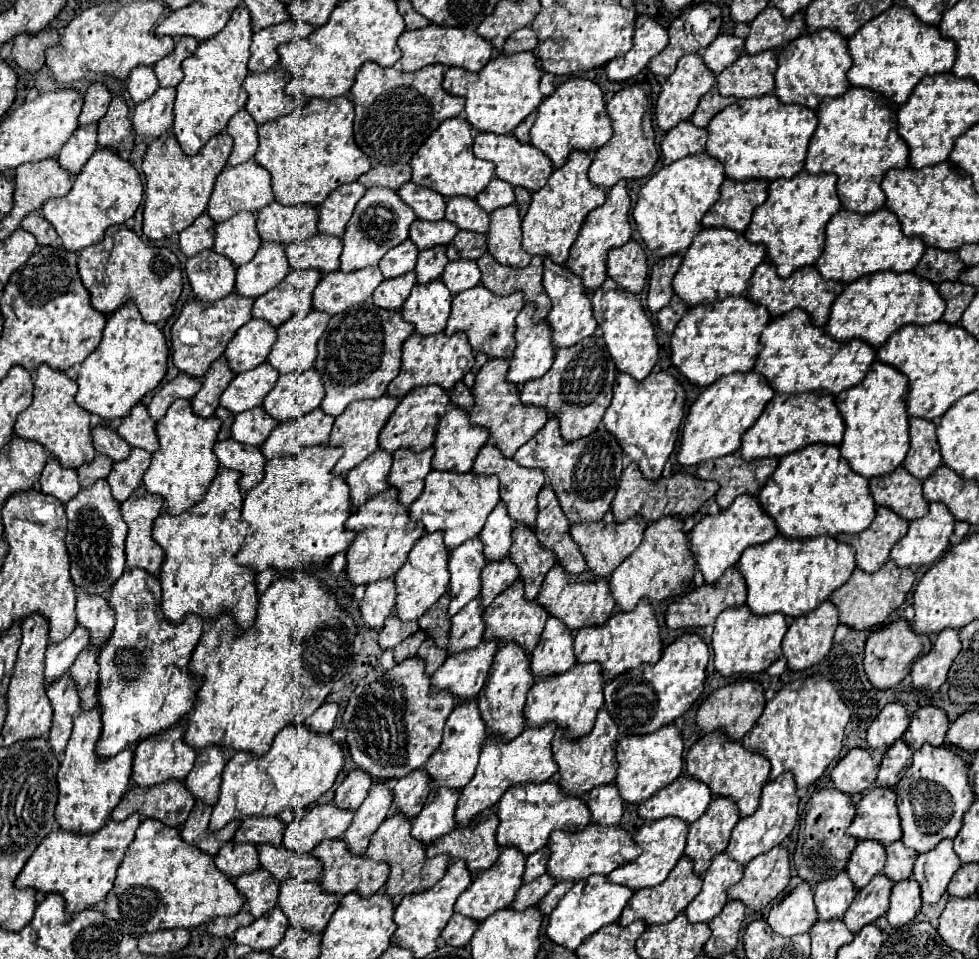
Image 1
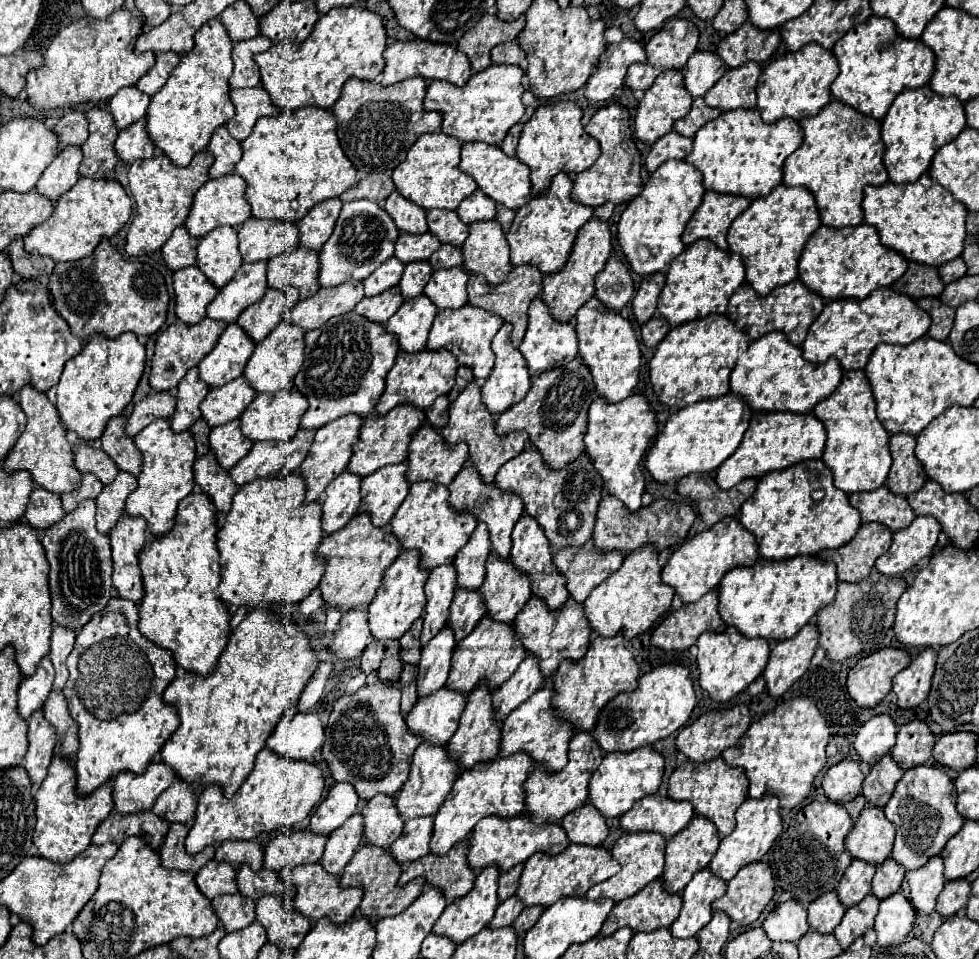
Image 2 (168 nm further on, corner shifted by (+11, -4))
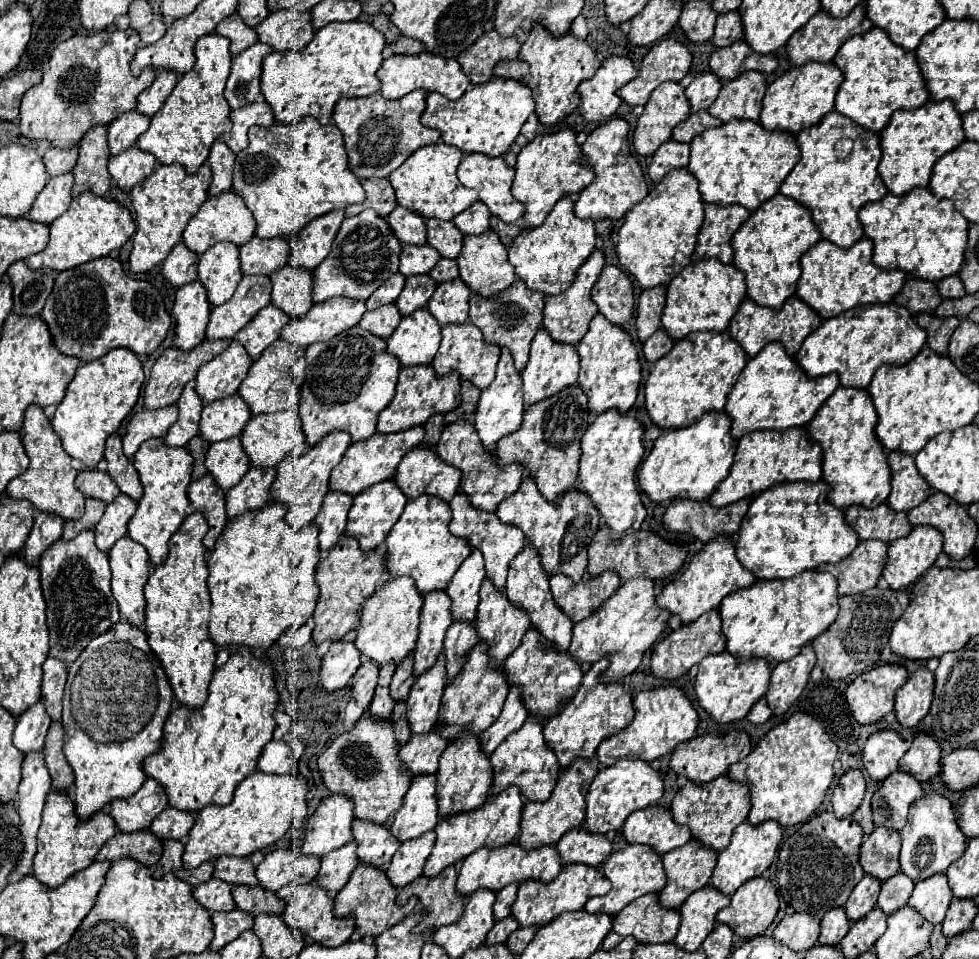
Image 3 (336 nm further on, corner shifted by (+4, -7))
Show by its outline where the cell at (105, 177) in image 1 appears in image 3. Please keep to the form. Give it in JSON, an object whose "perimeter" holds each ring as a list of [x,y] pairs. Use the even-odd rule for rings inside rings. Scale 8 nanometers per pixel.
{"perimeter":[[[84,193],[76,199],[72,199],[68,211],[50,225],[50,241],[48,241],[46,249],[40,255],[28,257],[26,263],[32,271],[36,271],[36,269],[50,269],[50,271],[72,269],[72,267],[88,263],[92,259],[110,255],[112,251],[120,249],[132,237],[132,233],[134,233],[134,221],[132,221],[128,209],[124,209],[118,203],[108,203],[102,197],[96,197],[92,193]]]}

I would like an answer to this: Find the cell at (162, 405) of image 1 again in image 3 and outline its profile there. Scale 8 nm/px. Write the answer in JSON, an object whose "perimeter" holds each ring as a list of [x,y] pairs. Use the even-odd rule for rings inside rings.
{"perimeter":[[[170,405],[170,407],[162,407],[158,411],[140,411],[136,413],[128,425],[126,425],[126,435],[122,437],[122,445],[124,445],[124,455],[128,459],[134,457],[134,453],[138,451],[138,447],[148,441],[148,439],[158,439],[164,437],[168,427],[178,419],[178,407]]]}

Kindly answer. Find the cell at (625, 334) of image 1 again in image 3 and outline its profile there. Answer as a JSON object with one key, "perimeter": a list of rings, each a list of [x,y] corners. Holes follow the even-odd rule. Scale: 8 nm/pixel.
{"perimeter":[[[596,315],[584,339],[576,345],[576,351],[580,357],[578,385],[588,395],[588,411],[598,415],[608,409],[618,409],[624,415],[634,405],[640,385],[640,363],[630,335],[624,329],[604,321],[602,315]]]}

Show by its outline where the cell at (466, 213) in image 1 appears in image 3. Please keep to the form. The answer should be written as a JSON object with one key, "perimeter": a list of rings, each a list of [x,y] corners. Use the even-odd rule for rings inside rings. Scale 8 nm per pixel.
{"perimeter":[[[430,219],[426,227],[428,227],[428,245],[434,247],[440,253],[440,257],[456,259],[464,239],[464,235],[456,229],[456,225],[444,223],[442,219]]]}

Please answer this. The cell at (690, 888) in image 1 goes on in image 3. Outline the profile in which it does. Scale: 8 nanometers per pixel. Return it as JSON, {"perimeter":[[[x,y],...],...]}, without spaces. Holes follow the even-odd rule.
{"perimeter":[[[658,895],[634,899],[612,919],[612,931],[618,937],[632,935],[638,943],[668,943],[678,933],[678,927],[678,911],[660,907]]]}

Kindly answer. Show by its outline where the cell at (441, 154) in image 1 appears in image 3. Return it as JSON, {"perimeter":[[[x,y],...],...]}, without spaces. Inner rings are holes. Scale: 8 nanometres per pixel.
{"perimeter":[[[436,143],[436,145],[416,149],[388,177],[388,181],[396,193],[398,205],[422,215],[424,219],[436,217],[436,219],[452,221],[458,213],[462,213],[464,209],[468,209],[472,203],[478,201],[476,191],[466,189],[456,177],[456,169],[458,169],[460,161],[462,161],[462,151],[458,147],[446,145],[446,143]]]}

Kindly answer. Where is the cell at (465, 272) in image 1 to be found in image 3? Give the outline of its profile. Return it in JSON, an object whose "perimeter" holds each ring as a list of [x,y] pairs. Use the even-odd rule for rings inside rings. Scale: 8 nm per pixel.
{"perimeter":[[[454,279],[438,285],[426,307],[440,325],[462,325],[468,321],[468,299],[470,289],[464,285],[464,281]]]}

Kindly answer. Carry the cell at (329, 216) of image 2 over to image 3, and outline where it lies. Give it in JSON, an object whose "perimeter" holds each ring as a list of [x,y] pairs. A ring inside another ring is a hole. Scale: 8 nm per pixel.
{"perimeter":[[[332,211],[328,215],[320,215],[320,219],[312,219],[308,227],[298,233],[296,241],[296,257],[288,263],[294,267],[304,267],[308,271],[316,269],[328,255],[332,241],[340,229],[344,219],[344,211]]]}

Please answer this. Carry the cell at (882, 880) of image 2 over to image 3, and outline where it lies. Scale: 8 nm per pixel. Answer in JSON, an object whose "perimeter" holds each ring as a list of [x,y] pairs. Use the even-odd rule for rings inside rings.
{"perimeter":[[[898,873],[892,879],[882,883],[882,891],[878,897],[878,907],[886,913],[892,915],[894,911],[898,911],[900,907],[904,907],[908,903],[908,897],[914,889],[914,881],[908,879],[908,875]]]}

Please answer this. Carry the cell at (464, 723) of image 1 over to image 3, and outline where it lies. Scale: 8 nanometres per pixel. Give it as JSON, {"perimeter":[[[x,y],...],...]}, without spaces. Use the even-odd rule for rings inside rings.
{"perimeter":[[[422,775],[420,779],[414,779],[404,795],[400,811],[396,811],[392,819],[390,833],[398,841],[408,841],[432,831],[438,823],[436,807],[436,777]]]}

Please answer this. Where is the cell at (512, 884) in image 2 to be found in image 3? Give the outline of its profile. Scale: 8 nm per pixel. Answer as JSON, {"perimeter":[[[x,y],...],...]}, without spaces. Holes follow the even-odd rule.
{"perimeter":[[[506,887],[504,891],[500,891],[500,895],[496,895],[494,901],[494,921],[502,921],[510,915],[510,907],[516,899],[516,891],[518,887]]]}

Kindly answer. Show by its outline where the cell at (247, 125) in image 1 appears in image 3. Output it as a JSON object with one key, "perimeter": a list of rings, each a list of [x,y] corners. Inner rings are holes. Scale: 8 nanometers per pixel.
{"perimeter":[[[216,141],[210,149],[208,163],[212,169],[212,185],[208,189],[208,195],[220,195],[224,191],[230,191],[232,187],[232,169],[234,169],[234,153],[228,151],[224,141]]]}

